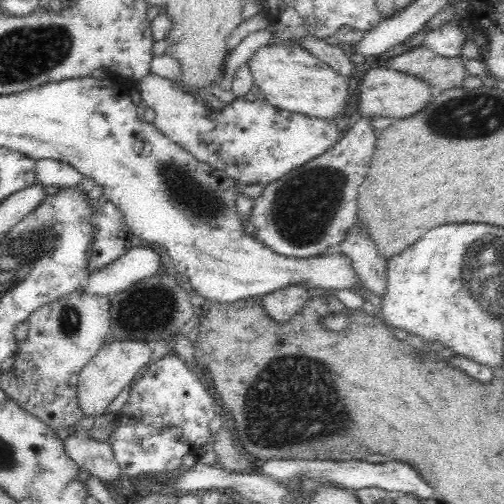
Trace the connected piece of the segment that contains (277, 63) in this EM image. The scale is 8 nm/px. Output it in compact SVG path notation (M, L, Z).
M266 44L266 46L258 48L254 54L252 54L252 58L248 60L248 69L250 69L250 73L252 73L254 87L260 89L262 98L275 108L318 119L342 121L347 117L345 113L349 99L349 82L347 77L336 72L329 64L316 58L311 52L308 52L298 44L295 46Z

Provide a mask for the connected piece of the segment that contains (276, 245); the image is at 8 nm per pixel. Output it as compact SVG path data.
M362 118L343 129L340 139L324 154L293 168L279 179L267 184L258 198L253 200L249 221L256 229L255 238L276 254L288 258L308 258L326 255L338 245L357 222L357 190L364 182L369 164L376 150L377 136L372 120Z

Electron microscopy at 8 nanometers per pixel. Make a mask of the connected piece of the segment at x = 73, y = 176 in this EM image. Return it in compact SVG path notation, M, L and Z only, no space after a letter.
M36 160L35 180L43 186L56 186L60 189L78 186L83 174L70 164L49 160Z

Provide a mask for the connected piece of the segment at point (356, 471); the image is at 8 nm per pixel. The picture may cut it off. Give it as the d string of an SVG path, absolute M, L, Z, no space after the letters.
M364 459L356 460L266 460L262 462L261 473L276 479L277 481L294 476L305 476L313 482L331 482L336 488L344 490L359 491L360 488L381 488L393 495L397 494L414 494L420 499L430 499L437 497L436 492L430 485L419 475L419 472L406 462L389 460L382 464L372 464Z

